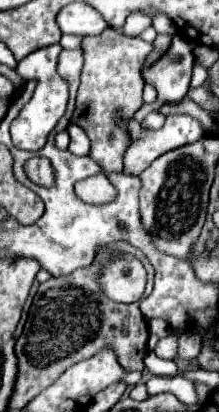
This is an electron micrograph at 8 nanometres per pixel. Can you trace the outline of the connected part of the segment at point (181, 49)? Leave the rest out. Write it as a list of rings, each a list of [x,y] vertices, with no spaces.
[[[176,34],[170,50],[154,66],[144,70],[146,82],[156,86],[158,98],[162,102],[166,100],[176,102],[188,92],[194,68],[192,48],[194,44],[190,40]]]

